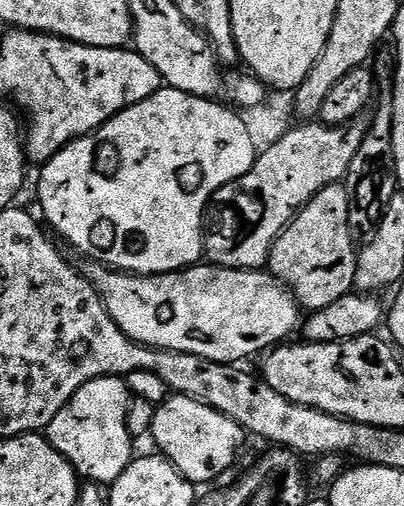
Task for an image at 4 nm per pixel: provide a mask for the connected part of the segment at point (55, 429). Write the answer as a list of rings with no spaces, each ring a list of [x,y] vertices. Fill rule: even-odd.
[[[122,378],[91,379],[91,383],[79,387],[79,391],[75,391],[73,398],[61,408],[59,415],[51,419],[47,430],[49,444],[54,445],[72,463],[86,482],[96,483],[102,487],[112,486],[113,482],[119,479],[119,475],[123,475],[123,471],[127,471],[127,467],[135,460],[135,452],[133,453],[135,439],[127,427],[127,407],[130,400],[129,386]]]

